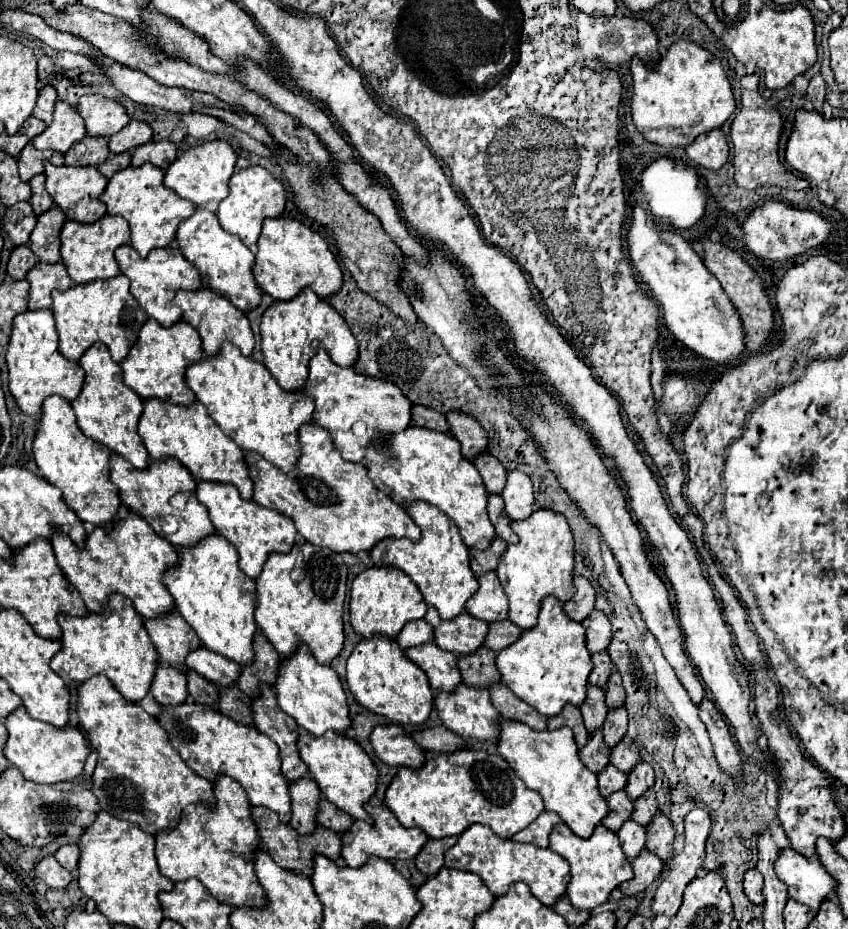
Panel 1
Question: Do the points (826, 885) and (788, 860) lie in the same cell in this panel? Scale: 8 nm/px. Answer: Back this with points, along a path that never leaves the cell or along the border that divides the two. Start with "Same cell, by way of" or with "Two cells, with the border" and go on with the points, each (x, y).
Same cell, by way of (796, 871)

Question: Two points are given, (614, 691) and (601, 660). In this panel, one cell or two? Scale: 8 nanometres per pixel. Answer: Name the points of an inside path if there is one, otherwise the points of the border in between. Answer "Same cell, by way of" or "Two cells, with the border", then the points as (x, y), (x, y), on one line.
Two cells, with the border (604, 689), (606, 687), (608, 678), (611, 676), (611, 673), (614, 670)

